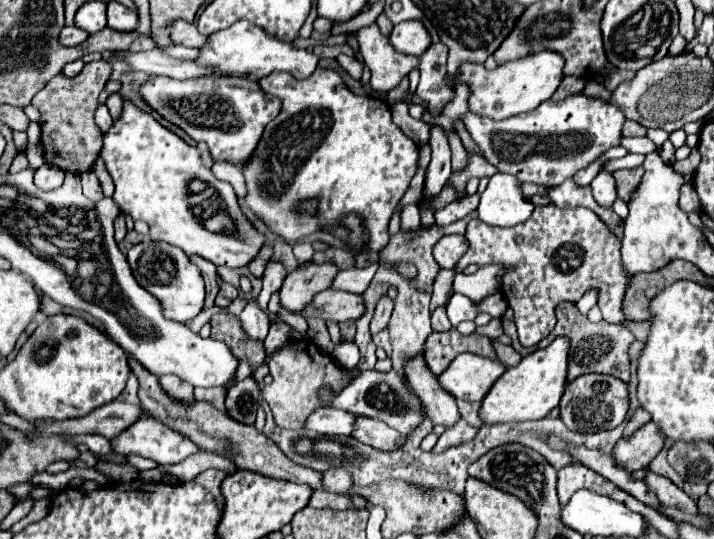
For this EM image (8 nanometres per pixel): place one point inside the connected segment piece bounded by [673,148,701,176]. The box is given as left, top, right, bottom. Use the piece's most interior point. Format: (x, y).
(684, 167)

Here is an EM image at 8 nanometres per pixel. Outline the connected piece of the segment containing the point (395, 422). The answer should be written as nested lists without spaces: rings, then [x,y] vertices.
[[[365,370],[359,372],[357,376],[349,378],[341,390],[333,390],[329,386],[321,386],[317,390],[317,398],[329,406],[329,408],[339,408],[347,410],[355,416],[369,416],[383,420],[387,426],[395,428],[401,434],[409,434],[413,426],[421,422],[421,402],[417,396],[401,382],[401,378],[391,370],[391,372],[377,372],[377,370]]]

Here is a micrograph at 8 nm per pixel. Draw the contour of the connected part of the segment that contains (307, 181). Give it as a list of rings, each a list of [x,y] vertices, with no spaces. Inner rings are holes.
[[[319,68],[305,80],[295,80],[287,72],[277,72],[269,74],[259,84],[263,92],[281,98],[281,112],[265,126],[253,156],[239,166],[247,184],[245,204],[271,234],[279,234],[285,242],[295,242],[317,230],[331,232],[335,238],[345,240],[347,228],[341,222],[349,214],[357,214],[361,216],[369,234],[365,248],[369,248],[369,252],[381,252],[389,242],[387,224],[395,214],[403,194],[409,190],[409,182],[417,174],[417,144],[413,144],[413,140],[407,138],[397,124],[393,124],[391,110],[381,98],[353,94],[333,70]],[[305,202],[317,202],[317,212],[301,212],[299,206]]]

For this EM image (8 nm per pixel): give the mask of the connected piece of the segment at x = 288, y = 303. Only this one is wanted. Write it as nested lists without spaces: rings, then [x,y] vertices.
[[[325,262],[297,268],[295,272],[287,274],[281,286],[281,306],[289,312],[301,310],[317,292],[331,286],[337,272],[339,270],[335,264]]]

